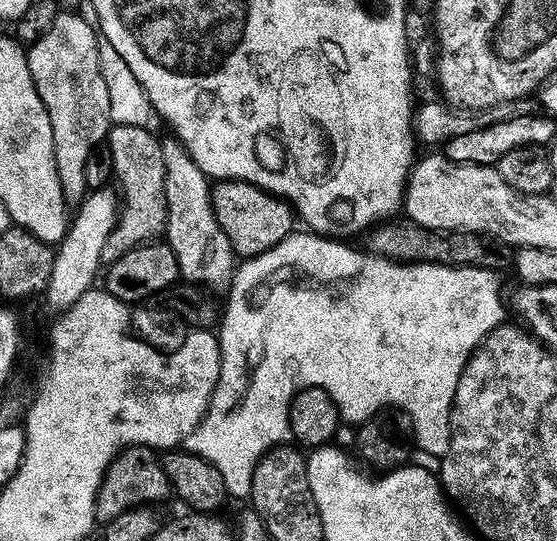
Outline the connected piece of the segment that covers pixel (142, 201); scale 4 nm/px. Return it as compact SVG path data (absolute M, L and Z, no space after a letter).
M112 124L105 138L106 148L111 155L112 174L127 193L127 205L125 201L115 229L110 232L103 248L102 262L107 265L144 242L154 242L167 227L163 142L149 130L141 125Z

